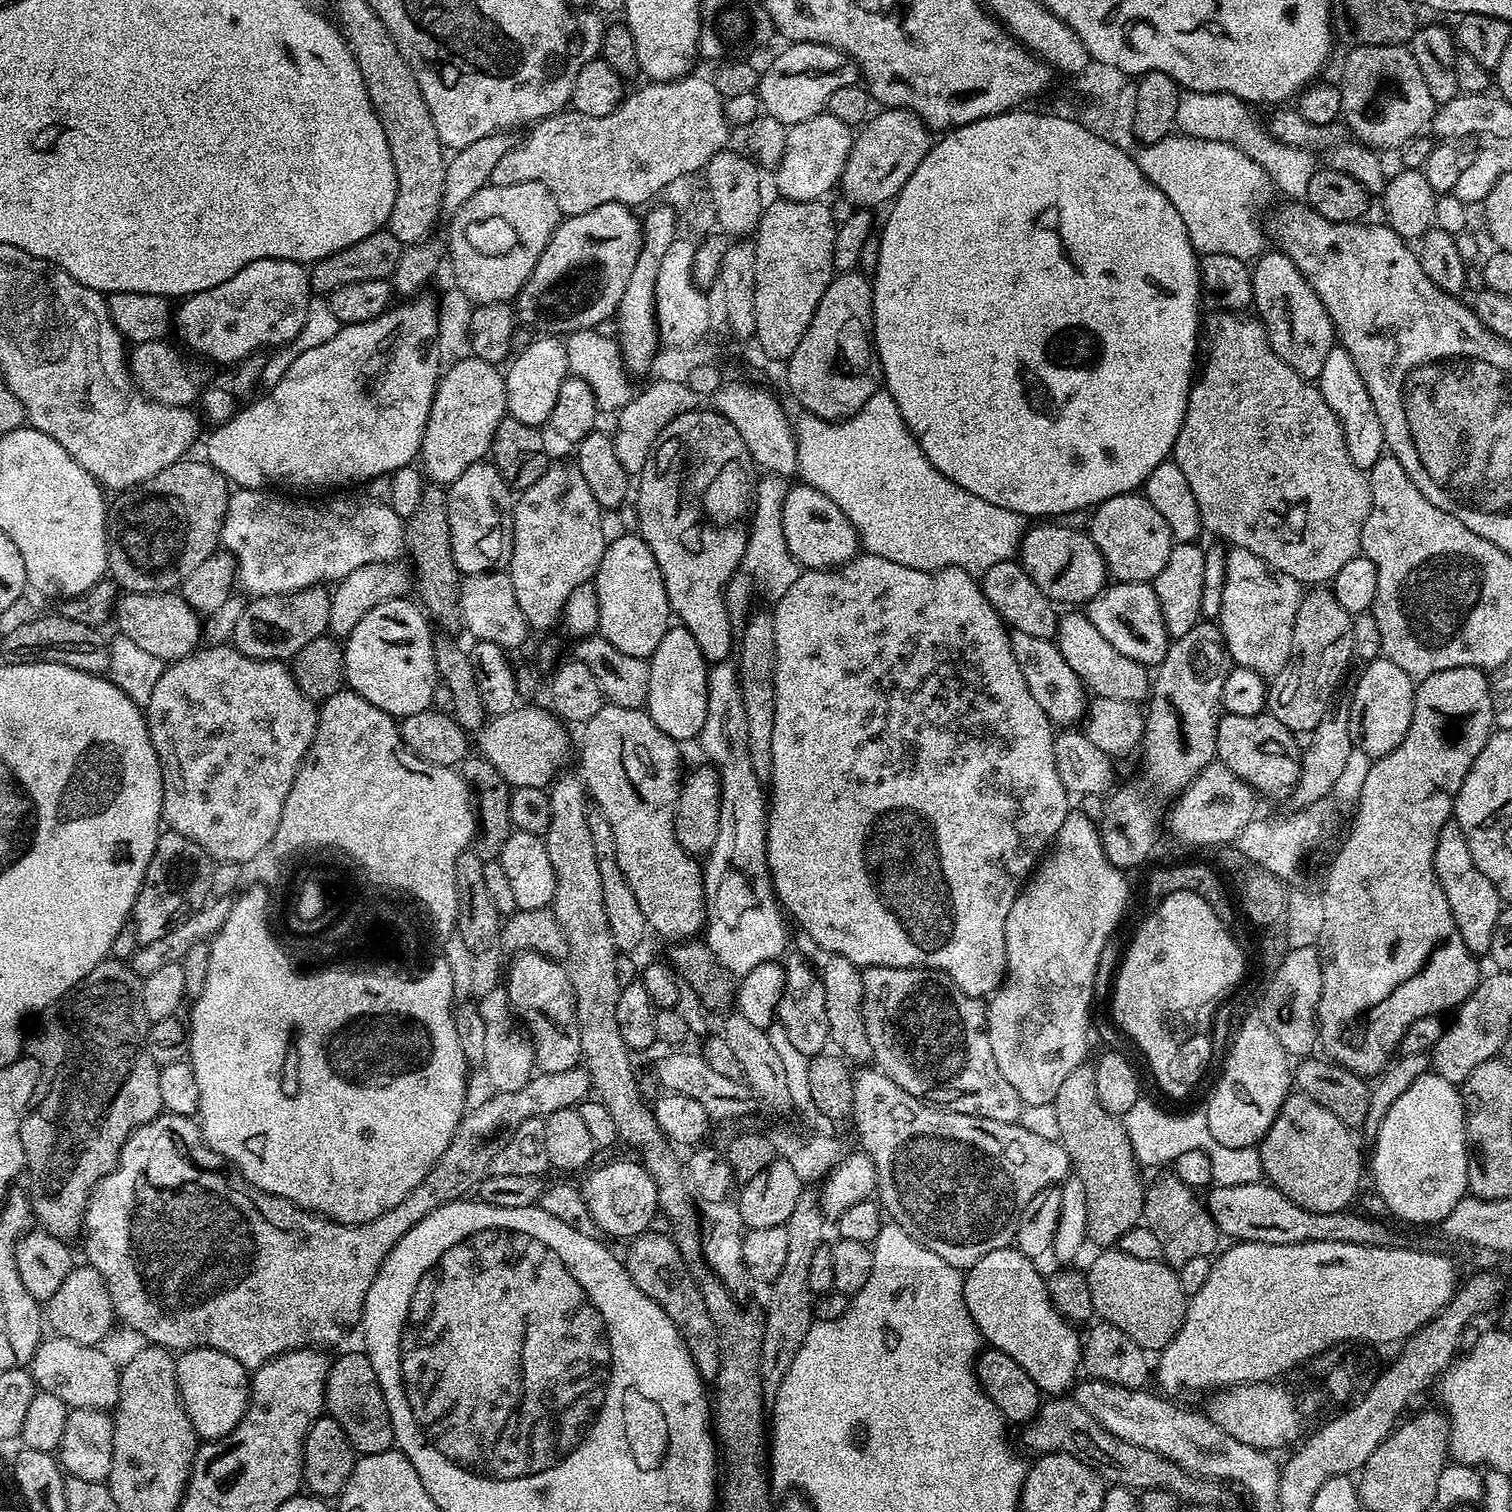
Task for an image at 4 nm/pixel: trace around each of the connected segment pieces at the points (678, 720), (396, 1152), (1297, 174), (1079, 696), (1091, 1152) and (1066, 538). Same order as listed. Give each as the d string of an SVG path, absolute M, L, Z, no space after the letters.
M683 626L669 627L667 634L658 642L648 660L650 690L646 711L654 726L671 740L695 741L706 722L706 698L708 697L709 661L704 659L694 634Z
M253 883L248 889L246 888L235 897L226 922L216 931L216 935L210 941L212 949L210 950L210 971L206 973L206 987L202 990L200 997L191 1005L192 1032L190 1028L186 1036L186 1052L189 1052L187 1055L190 1057L190 1063L194 1070L194 1078L198 1078L198 1102L200 1103L198 1123L200 1130L204 1134L204 1141L235 1171L241 1172L258 1190L286 1198L291 1204L305 1208L307 1212L315 1212L318 1216L327 1216L328 1219L336 1220L339 1224L365 1224L382 1214L386 1214L386 1210L398 1206L398 1202L402 1202L402 1198L406 1198L406 1194L410 1194L410 1190L414 1190L414 1186L418 1186L418 1182L422 1182L422 1178L426 1178L426 1174L434 1166L434 1162L438 1162L438 1158L450 1145L456 1127L466 1111L464 1099L468 1096L467 1072L470 1072L470 1065L464 1060L462 1049L458 1044L458 1033L455 1029L453 1016L454 997L452 995L450 966L444 968L444 964L436 964L436 968L432 968L432 976L420 980L420 984L400 984L399 974L390 974L390 976L381 974L378 978L374 978L372 976L340 976L340 972L328 972L328 976L311 976L309 980L300 980L300 976L292 976L292 968L288 968L284 957L280 956L280 952L276 952L276 944L272 944L268 940L268 928L264 928L263 897L260 893L260 883Z
M1185 91L1178 102L1176 128L1183 135L1196 139L1214 139L1216 142L1230 143L1238 150L1262 166L1275 183L1275 187L1285 192L1288 198L1303 198L1310 178L1314 178L1318 167L1317 157L1311 152L1286 146L1272 137L1267 127L1255 116L1253 105L1232 96L1229 92L1189 92Z
M1011 630L1008 637L1010 650L1014 650L1014 662L1018 662L1018 670L1022 670L1022 678L1026 678L1034 702L1042 706L1053 725L1079 725L1086 716L1086 689L1078 674L1066 666L1066 658L1062 658L1056 643L1046 638L1030 638L1030 634L1022 634L1022 630Z
M1080 1064L1066 1076L1058 1086L1055 1108L1058 1139L1068 1151L1071 1171L1086 1190L1087 1239L1100 1244L1096 1246L1119 1245L1122 1234L1141 1223L1146 1188L1140 1185L1141 1169L1123 1119L1107 1112L1098 1102L1093 1065Z
M1040 522L1037 528L1029 527L1025 531L1018 549L1019 563L1024 565L1026 574L1034 578L1034 586L1042 590L1057 605L1063 606L1084 606L1100 592L1103 592L1109 583L1108 567L1102 558L1102 554L1092 541L1087 531L1079 532L1076 528L1067 528L1064 522Z

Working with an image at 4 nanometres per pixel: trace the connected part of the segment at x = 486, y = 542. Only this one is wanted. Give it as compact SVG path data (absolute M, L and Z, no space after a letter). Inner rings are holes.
M481 462L462 470L462 474L447 489L448 513L450 514L450 542L454 562L464 576L473 576L483 572L495 572L507 569L508 559L512 556L512 513L513 497L508 497L510 485L491 462Z

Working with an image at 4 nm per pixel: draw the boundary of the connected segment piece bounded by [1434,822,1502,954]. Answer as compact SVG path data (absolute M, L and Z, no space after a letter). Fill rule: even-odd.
M1454 822L1445 824L1440 832L1438 846L1434 850L1434 870L1466 946L1473 954L1491 953L1494 926L1498 922L1502 901L1494 882L1490 882L1490 878L1472 864L1466 838Z

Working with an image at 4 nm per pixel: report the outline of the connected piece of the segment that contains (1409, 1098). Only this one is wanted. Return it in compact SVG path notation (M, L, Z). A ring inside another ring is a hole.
M1427 1074L1420 1076L1412 1086L1404 1094L1402 1098L1398 1098L1398 1102L1394 1102L1394 1106L1390 1106L1390 1110L1386 1110L1386 1118L1382 1118L1382 1126L1378 1130L1378 1134L1374 1138L1376 1149L1372 1152L1372 1180L1376 1183L1376 1192L1384 1199L1384 1204L1397 1216L1400 1220L1409 1220L1412 1224L1432 1224L1439 1225L1441 1220L1446 1218L1446 1214L1450 1214L1450 1210L1454 1210L1454 1206L1458 1206L1458 1202L1463 1196L1469 1195L1468 1190L1468 1135L1464 1129L1464 1097L1461 1089L1455 1084L1446 1082L1446 1078L1435 1074Z

